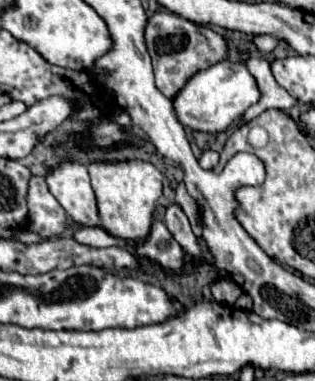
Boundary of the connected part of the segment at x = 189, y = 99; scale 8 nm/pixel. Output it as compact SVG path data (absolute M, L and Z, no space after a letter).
M221 61L207 71L199 71L191 83L187 83L187 87L183 87L183 91L179 91L179 95L173 99L173 107L185 127L191 127L195 131L221 133L259 99L261 91L249 69L243 63Z

